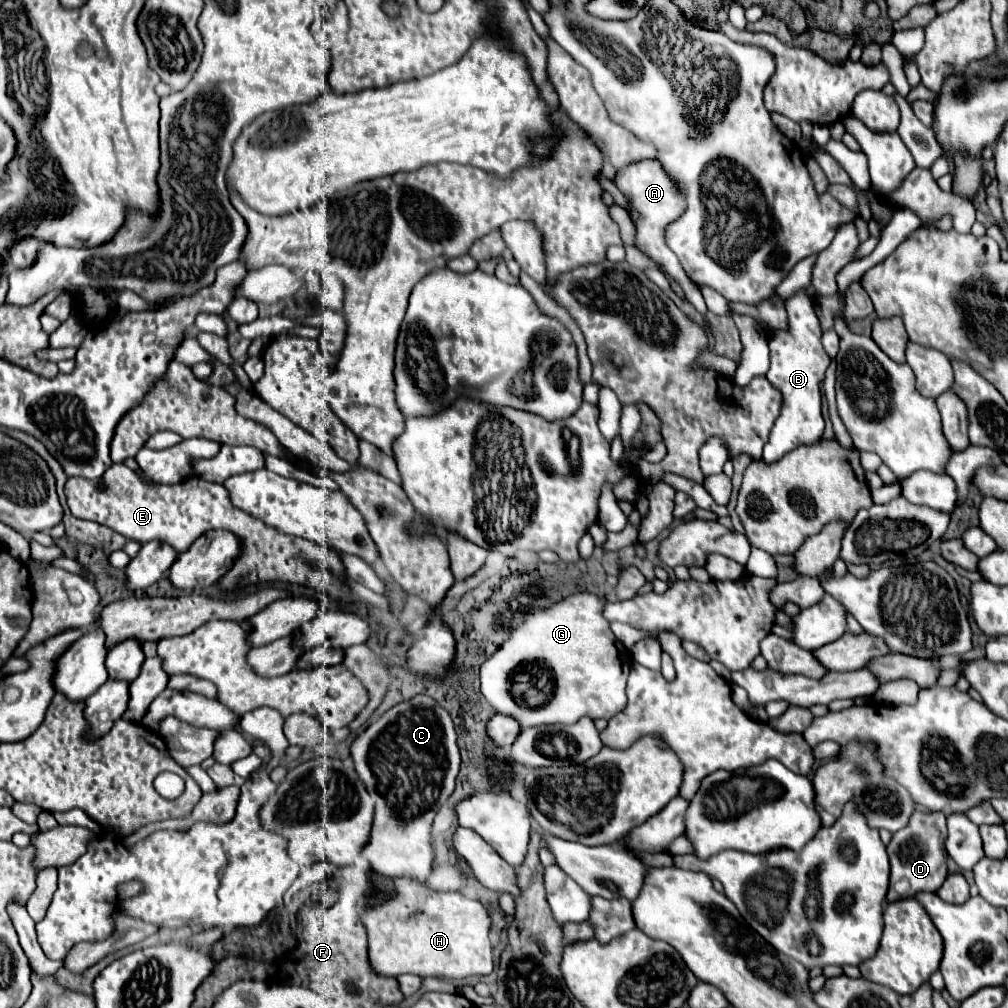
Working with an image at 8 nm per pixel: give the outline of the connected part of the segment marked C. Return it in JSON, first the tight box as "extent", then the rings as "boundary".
{"extent":[351,694,461,882],"boundary":[[[417,694],[411,700],[393,706],[379,720],[369,724],[367,730],[353,740],[351,756],[355,760],[355,770],[359,778],[375,800],[375,824],[371,832],[371,842],[363,848],[363,854],[369,854],[367,866],[389,878],[413,876],[421,882],[427,880],[435,860],[431,824],[441,804],[447,802],[447,798],[453,794],[455,778],[461,764],[457,734],[449,712],[441,708],[431,696]]]}

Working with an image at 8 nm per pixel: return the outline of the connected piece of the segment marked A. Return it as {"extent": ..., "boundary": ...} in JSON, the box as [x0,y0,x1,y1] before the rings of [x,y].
{"extent":[617,160,707,316],"boundary":[[[641,160],[641,162],[635,162],[635,164],[625,166],[617,174],[617,188],[633,204],[633,222],[635,222],[635,228],[637,228],[637,246],[643,252],[647,252],[653,260],[657,260],[659,264],[663,264],[663,268],[667,268],[667,272],[685,290],[687,300],[705,316],[707,314],[707,306],[703,302],[703,296],[699,292],[699,286],[683,272],[679,260],[671,254],[671,250],[665,244],[665,230],[667,230],[667,226],[671,222],[675,222],[685,212],[685,208],[687,208],[683,188],[667,174],[667,170],[657,160]]]}

